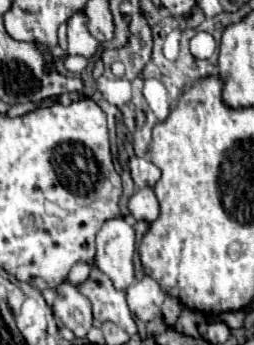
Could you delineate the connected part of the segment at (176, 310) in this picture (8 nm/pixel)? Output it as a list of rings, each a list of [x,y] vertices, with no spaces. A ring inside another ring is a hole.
[[[167,297],[167,299],[165,299],[165,303],[163,303],[161,313],[163,313],[163,317],[165,317],[165,321],[167,321],[167,323],[175,323],[175,321],[177,321],[177,317],[179,317],[179,313],[181,313],[183,309],[185,309],[185,307],[181,305],[181,301],[179,301],[179,299],[175,299],[175,297]]]

